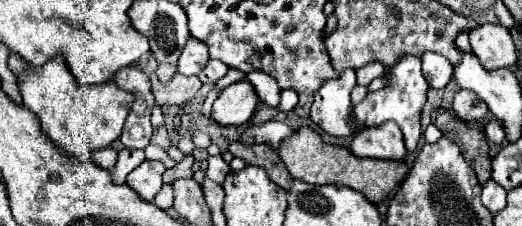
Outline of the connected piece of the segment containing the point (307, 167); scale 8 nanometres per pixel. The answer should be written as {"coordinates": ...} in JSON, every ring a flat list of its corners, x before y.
{"coordinates":[[301,127,291,137,287,137,281,143,279,153,293,179,313,185,325,185,325,183,345,185,363,193,371,203,381,203,389,199,389,195,401,185,403,177,409,173,409,165,405,161,377,161,377,159,355,157,347,147,325,143,319,137,319,133,309,127]]}

